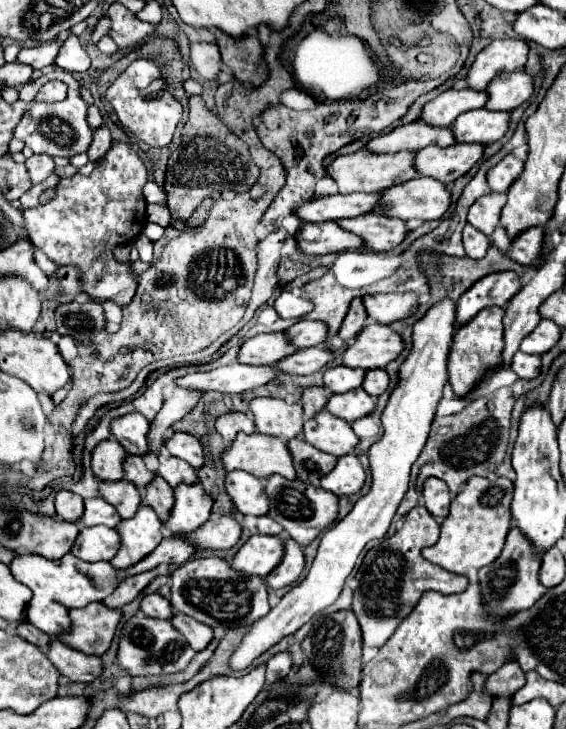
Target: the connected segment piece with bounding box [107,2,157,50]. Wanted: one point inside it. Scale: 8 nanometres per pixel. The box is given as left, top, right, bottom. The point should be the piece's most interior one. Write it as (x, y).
(126, 29)

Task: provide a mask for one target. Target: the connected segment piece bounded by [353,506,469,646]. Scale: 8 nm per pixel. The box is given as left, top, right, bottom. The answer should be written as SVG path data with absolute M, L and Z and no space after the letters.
M417 506L405 516L405 524L397 534L387 538L383 546L373 546L365 554L365 560L357 570L359 590L353 598L353 612L363 630L363 646L383 646L391 638L395 628L405 620L405 616L409 616L417 606L423 592L435 590L441 594L459 594L467 588L467 576L447 572L421 556L421 550L425 546L433 546L433 542L437 540L437 520L425 506Z

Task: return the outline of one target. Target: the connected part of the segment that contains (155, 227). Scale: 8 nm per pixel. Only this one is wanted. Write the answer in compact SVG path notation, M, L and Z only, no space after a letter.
M148 222L143 229L142 234L150 241L155 242L163 236L164 231L165 229L160 225Z

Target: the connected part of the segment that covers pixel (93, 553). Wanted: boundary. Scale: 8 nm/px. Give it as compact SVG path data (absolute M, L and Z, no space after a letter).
M107 526L83 528L75 542L73 554L87 562L99 562L99 560L109 562L117 554L119 542L121 542L119 532L113 528Z

